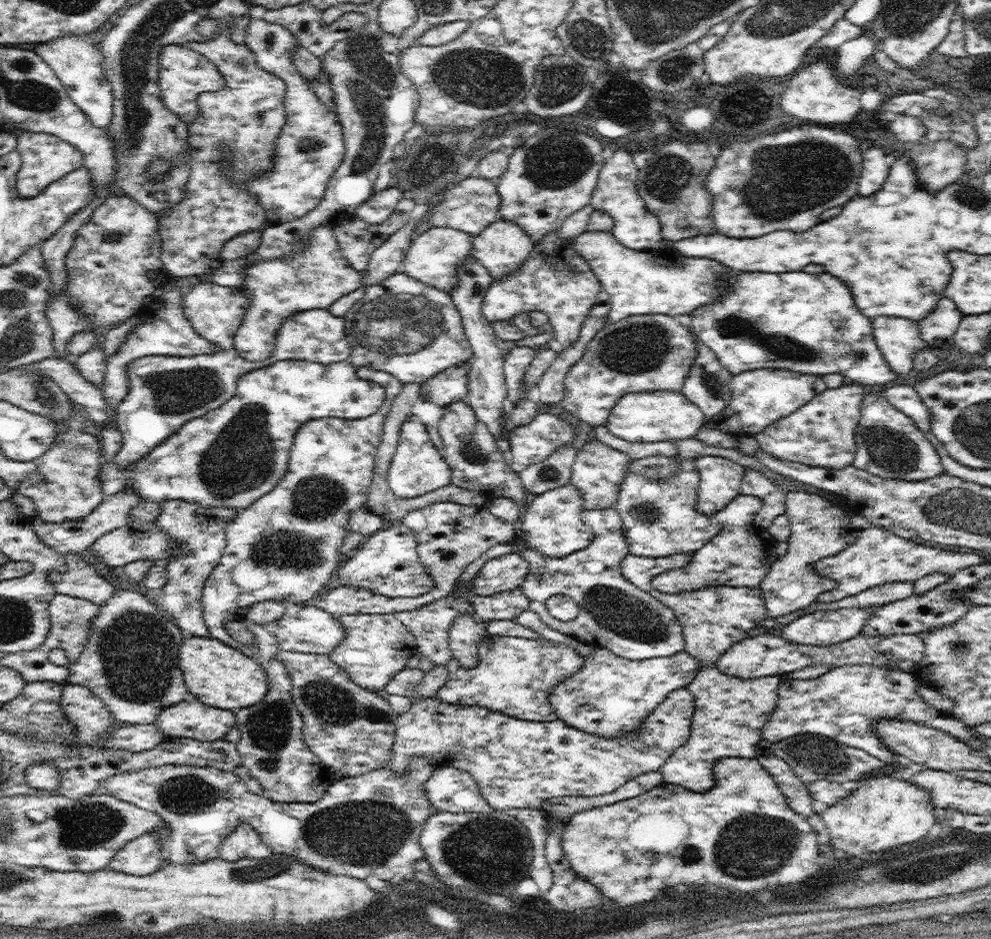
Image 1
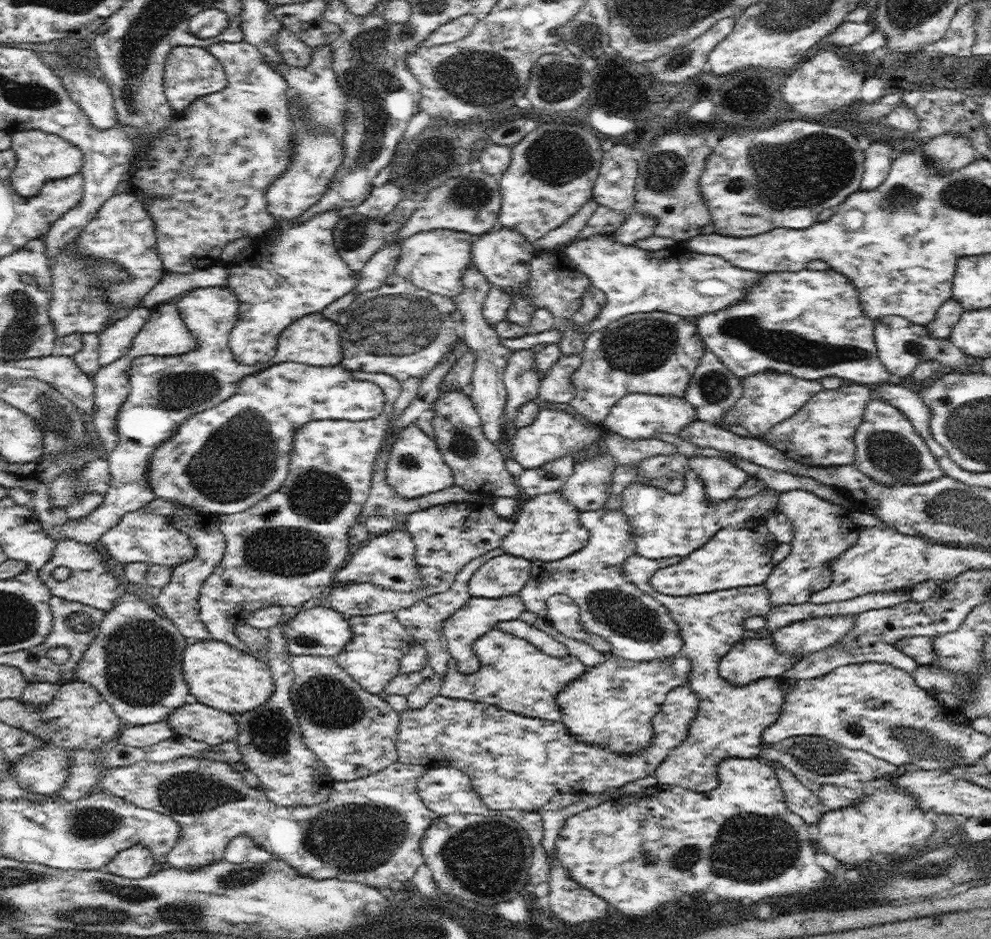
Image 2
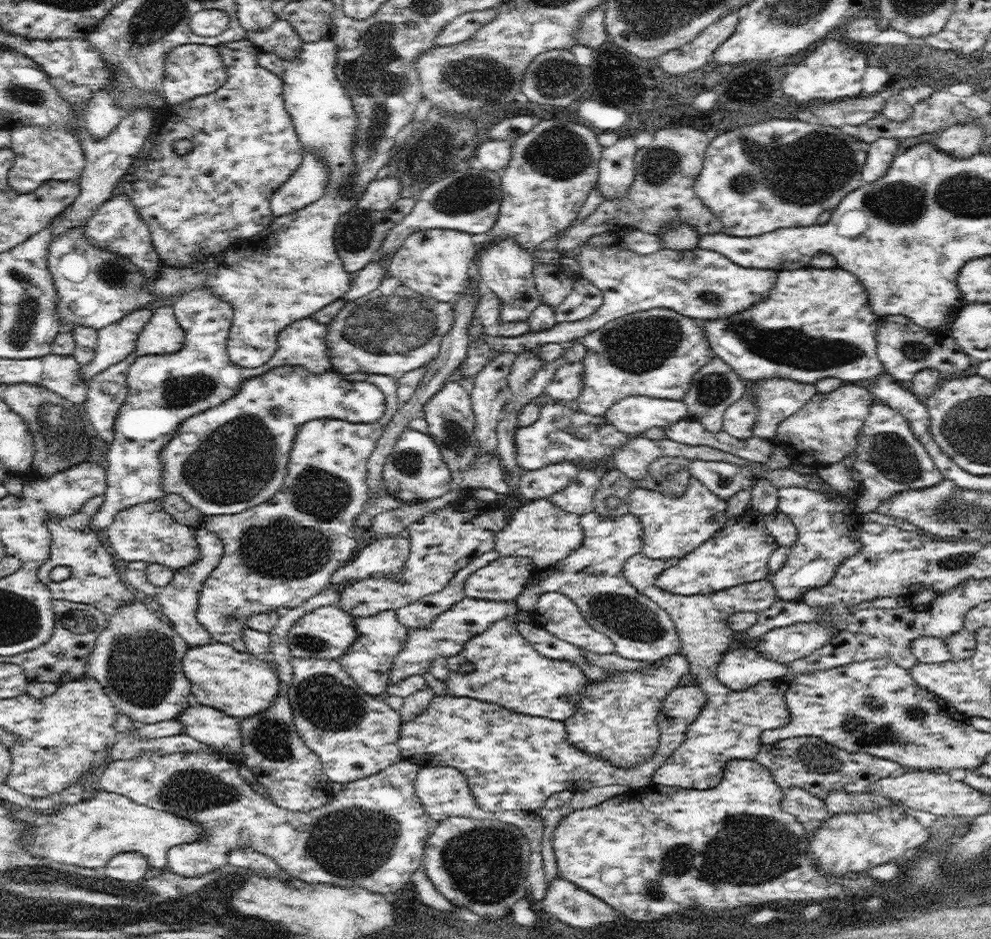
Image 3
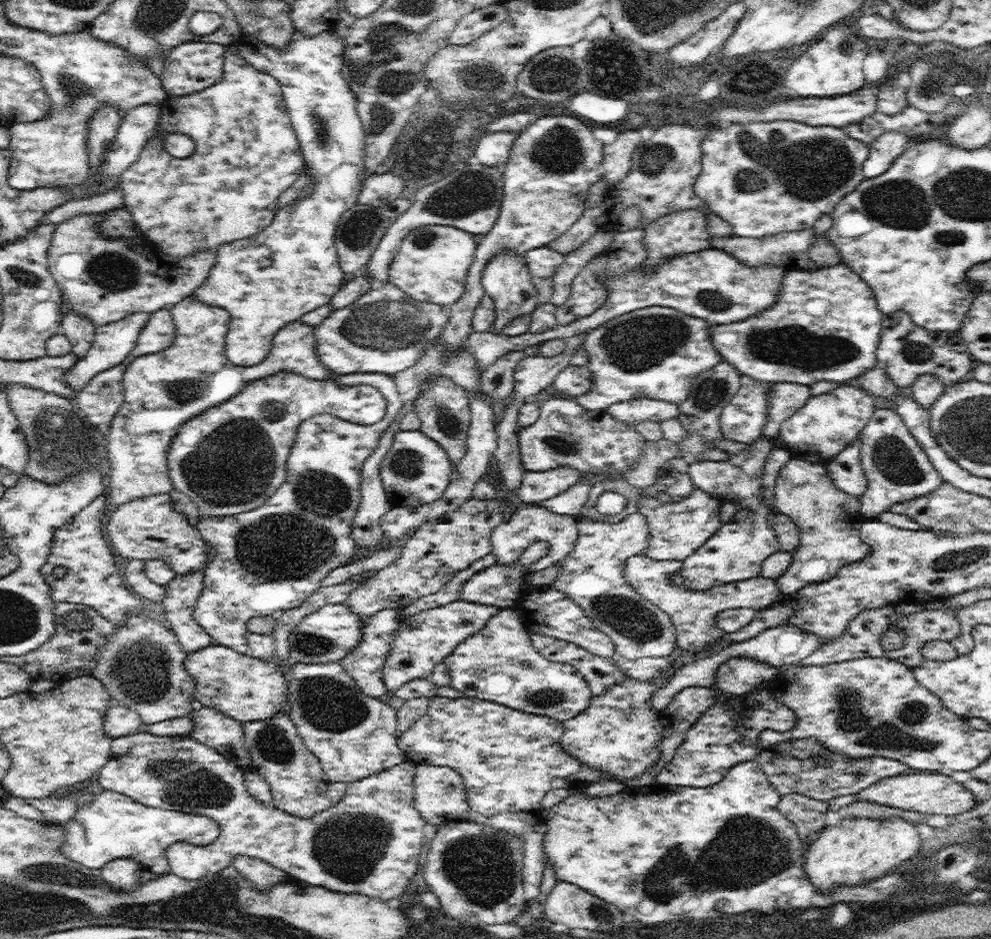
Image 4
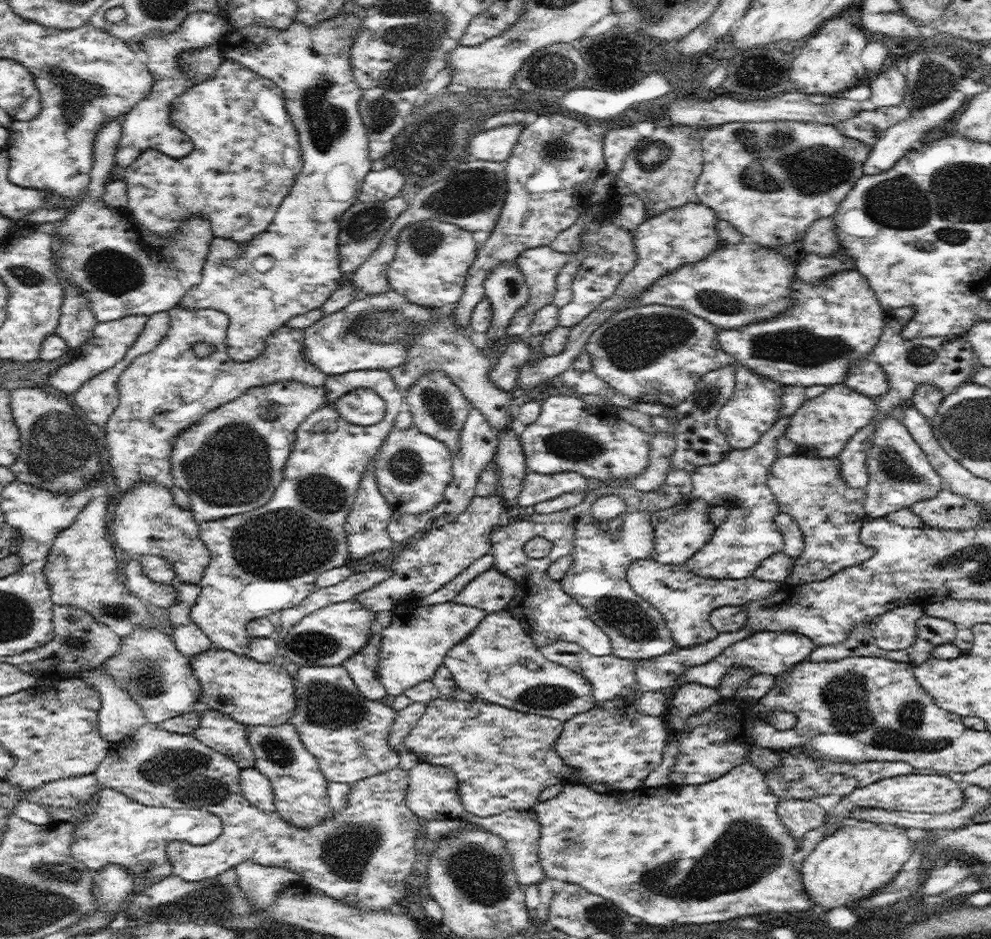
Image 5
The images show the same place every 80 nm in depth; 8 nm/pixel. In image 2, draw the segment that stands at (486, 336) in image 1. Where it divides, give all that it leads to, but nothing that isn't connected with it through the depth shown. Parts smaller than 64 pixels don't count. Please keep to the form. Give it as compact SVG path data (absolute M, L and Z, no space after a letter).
M472 264L465 270L462 280L463 291L456 298L457 309L463 316L461 338L467 347L472 348L474 355L476 355L476 368L474 368L471 378L472 392L470 392L470 401L472 401L472 405L481 418L481 427L485 437L489 441L496 442L496 440L500 440L503 434L505 405L507 402L503 374L513 352L508 347L500 344L500 337L497 336L493 326L488 325L482 314L484 299L493 284Z

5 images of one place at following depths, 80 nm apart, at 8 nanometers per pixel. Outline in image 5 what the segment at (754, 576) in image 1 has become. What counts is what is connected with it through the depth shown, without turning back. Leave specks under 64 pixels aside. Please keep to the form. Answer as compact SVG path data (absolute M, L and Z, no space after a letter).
M780 416L776 422L758 439L758 442L747 449L731 449L729 454L720 462L713 465L697 466L691 473L692 492L691 500L704 499L711 506L727 506L729 515L727 519L717 525L709 543L693 554L685 563L690 571L698 576L708 576L718 579L739 579L752 576L759 568L760 563L773 554L779 553L784 548L783 534L777 528L775 516L780 513L778 501L766 486L766 477L772 464L779 455L777 440L784 437L790 416Z

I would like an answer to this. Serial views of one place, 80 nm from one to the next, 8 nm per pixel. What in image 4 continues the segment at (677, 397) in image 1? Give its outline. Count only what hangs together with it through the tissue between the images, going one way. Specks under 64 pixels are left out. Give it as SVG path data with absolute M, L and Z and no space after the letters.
M638 398L638 400L614 404L607 409L607 412L616 420L634 427L637 422L646 422L646 420L660 423L677 418L680 415L680 408L676 404L670 404L670 402Z

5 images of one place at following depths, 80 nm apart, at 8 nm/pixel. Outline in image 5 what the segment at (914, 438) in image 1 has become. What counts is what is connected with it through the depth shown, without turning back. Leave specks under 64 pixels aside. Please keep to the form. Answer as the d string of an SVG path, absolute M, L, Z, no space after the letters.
M891 414L882 417L874 429L872 448L867 452L869 483L865 488L864 508L870 519L885 517L889 512L911 507L915 502L934 498L942 489L942 479L930 464L906 425Z

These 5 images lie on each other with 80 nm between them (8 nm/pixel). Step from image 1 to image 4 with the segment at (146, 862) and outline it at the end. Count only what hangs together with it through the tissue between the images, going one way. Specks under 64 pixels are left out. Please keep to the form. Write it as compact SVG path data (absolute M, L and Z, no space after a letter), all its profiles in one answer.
M131 858L112 859L99 870L99 877L113 890L128 891L139 885L138 880L143 870L143 866Z

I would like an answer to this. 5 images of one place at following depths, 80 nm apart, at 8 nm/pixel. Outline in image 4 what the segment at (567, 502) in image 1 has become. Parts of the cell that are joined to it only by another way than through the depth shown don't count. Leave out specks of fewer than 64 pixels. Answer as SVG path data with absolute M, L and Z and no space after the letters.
M530 504L526 508L518 509L509 519L500 523L491 534L491 553L497 558L499 565L512 566L518 557L535 542L547 542L546 556L537 560L527 568L526 574L548 568L563 561L575 547L579 535L580 519L575 515L553 513L542 504Z

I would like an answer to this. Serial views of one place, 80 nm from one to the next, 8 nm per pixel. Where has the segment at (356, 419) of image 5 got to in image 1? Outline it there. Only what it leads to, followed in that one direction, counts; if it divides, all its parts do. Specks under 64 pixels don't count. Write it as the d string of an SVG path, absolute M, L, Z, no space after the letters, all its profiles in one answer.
M284 360L247 372L237 380L236 392L230 401L204 416L185 422L180 430L153 448L136 464L130 464L126 466L126 470L122 470L114 461L103 463L98 475L103 494L108 498L125 488L133 488L141 496L141 500L146 502L162 503L180 499L206 508L227 506L241 511L268 494L286 476L293 438L302 424L328 417L356 420L373 415L385 402L386 395L382 387L373 380L360 378L357 368L349 361L324 365L318 362Z

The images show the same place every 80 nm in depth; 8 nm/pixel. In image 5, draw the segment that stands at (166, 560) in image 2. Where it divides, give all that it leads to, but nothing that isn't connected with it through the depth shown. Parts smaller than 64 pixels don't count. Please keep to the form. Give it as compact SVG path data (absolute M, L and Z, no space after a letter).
M153 480L139 482L123 493L120 502L112 507L109 528L110 535L123 551L137 556L154 554L165 558L174 565L176 579L182 582L199 584L204 570L210 564L210 551L200 538L199 524L192 511L176 505L170 489Z

